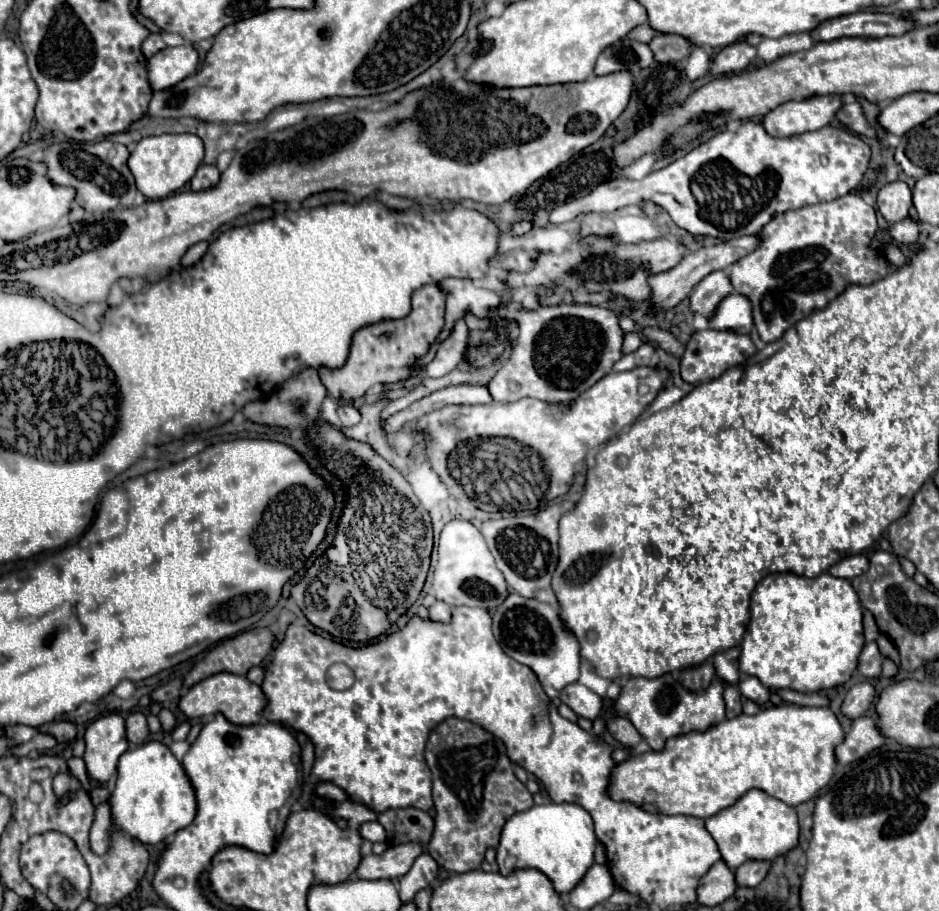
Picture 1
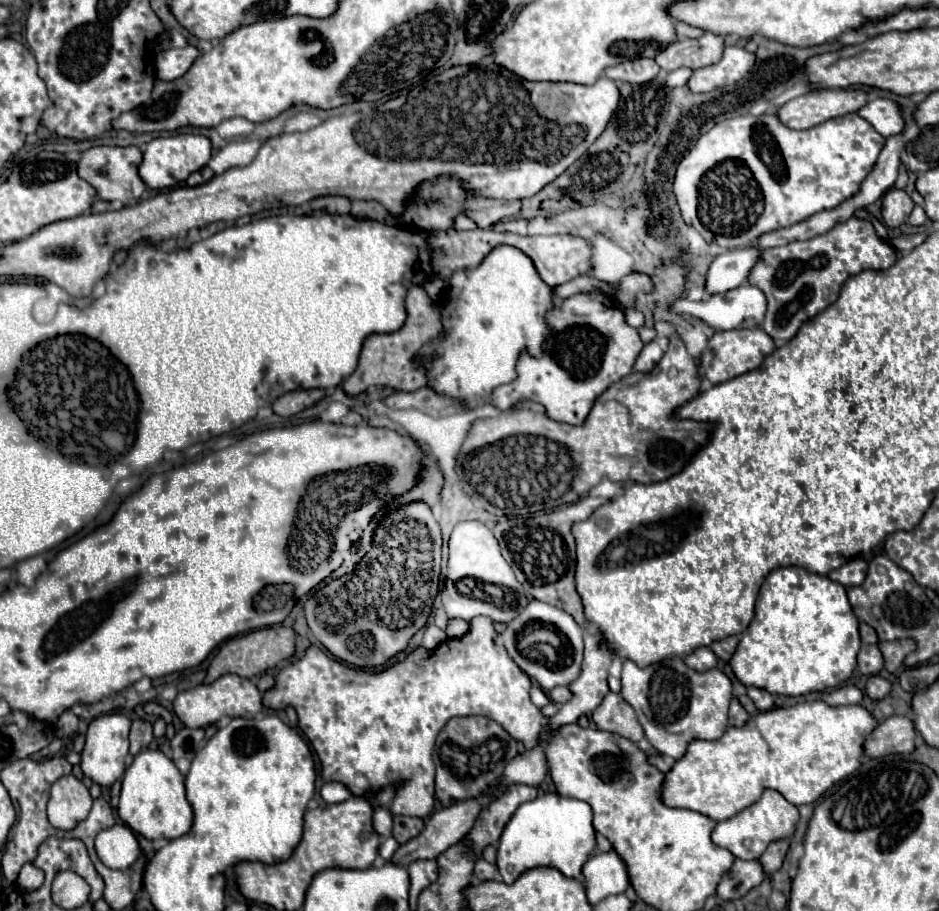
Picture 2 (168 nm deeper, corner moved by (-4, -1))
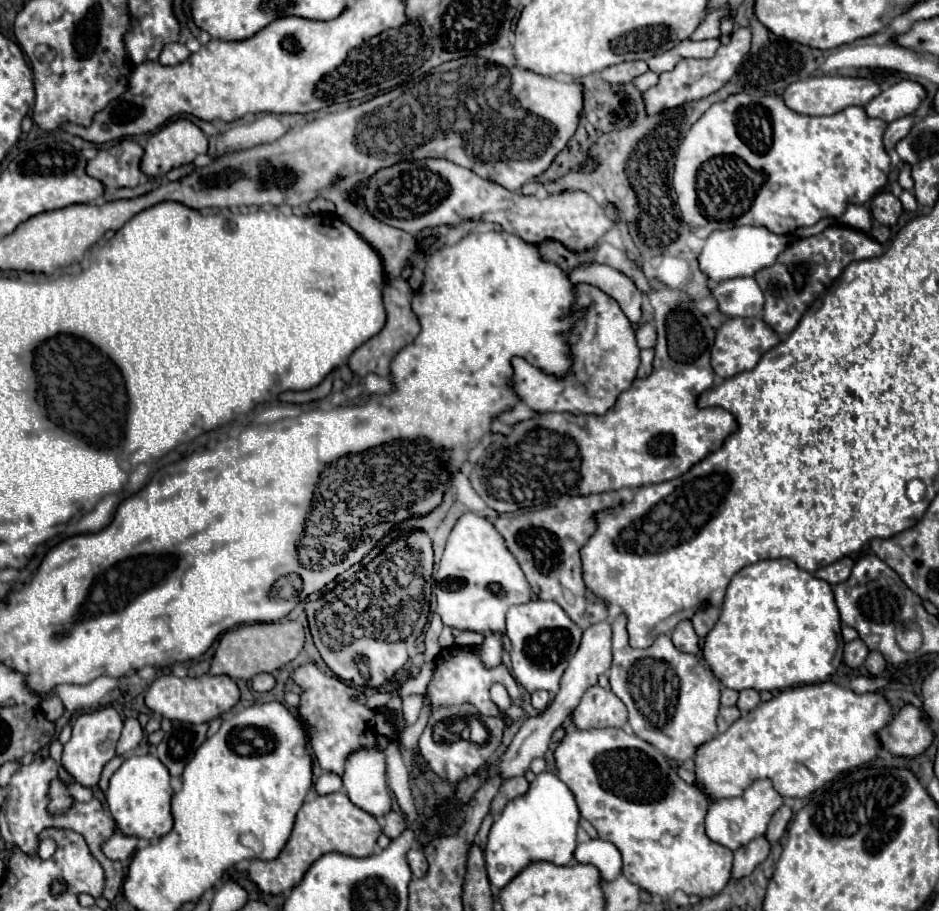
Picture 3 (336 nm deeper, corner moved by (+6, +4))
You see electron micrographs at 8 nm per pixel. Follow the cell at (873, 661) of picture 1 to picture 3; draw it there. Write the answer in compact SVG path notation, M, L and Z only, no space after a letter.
M852 640L852 642L848 642L846 646L844 646L844 662L850 666L850 668L858 668L858 666L862 666L864 664L864 660L866 660L866 656L868 656L868 648L866 648L866 644L862 644L862 640Z

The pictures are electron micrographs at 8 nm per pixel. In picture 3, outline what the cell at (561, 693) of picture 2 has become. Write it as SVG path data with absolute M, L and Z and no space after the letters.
M534 692L532 694L532 706L536 712L544 712L550 704L550 694L548 692Z

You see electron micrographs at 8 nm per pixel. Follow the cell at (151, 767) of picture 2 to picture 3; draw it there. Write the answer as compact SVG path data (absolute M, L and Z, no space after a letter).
M150 754L144 756L130 756L122 762L122 766L114 772L110 778L110 786L106 792L106 802L110 808L110 814L116 822L116 828L124 836L134 838L146 838L150 842L158 840L166 832L170 832L174 820L170 812L170 800L172 800L172 788L170 788L170 774L168 768Z

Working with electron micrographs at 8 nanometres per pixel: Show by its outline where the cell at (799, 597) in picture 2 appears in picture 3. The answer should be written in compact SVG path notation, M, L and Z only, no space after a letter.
M778 558L778 560L760 560L756 564L750 564L746 568L742 568L728 584L728 590L726 590L726 598L724 598L724 604L722 604L722 610L720 610L720 618L718 622L712 626L712 630L706 634L704 638L704 646L702 646L702 654L704 654L704 660L706 664L710 666L712 674L726 686L726 688L732 688L736 692L740 690L746 690L746 688L752 688L752 690L786 690L786 688L792 688L792 686L800 686L800 684L818 684L818 682L826 682L834 672L836 668L840 666L842 662L842 636L840 636L840 616L838 616L838 608L836 608L836 602L834 602L834 594L832 594L832 588L830 584L826 584L824 580L818 580L816 576L812 576L810 572L798 568L792 560L788 558Z

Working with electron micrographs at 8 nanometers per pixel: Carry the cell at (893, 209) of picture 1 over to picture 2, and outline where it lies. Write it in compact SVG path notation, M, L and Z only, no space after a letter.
M890 189L882 201L882 219L888 227L900 227L912 209L914 201L904 189Z

